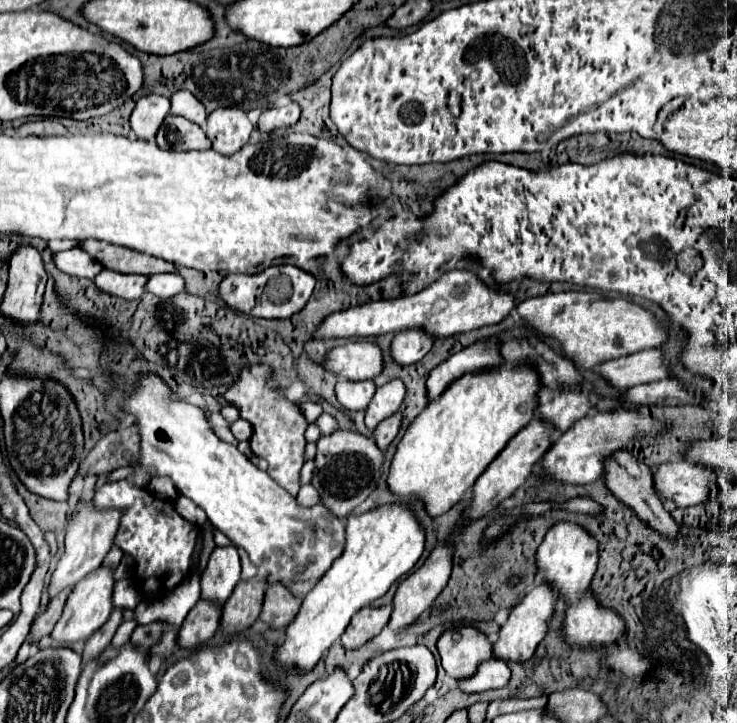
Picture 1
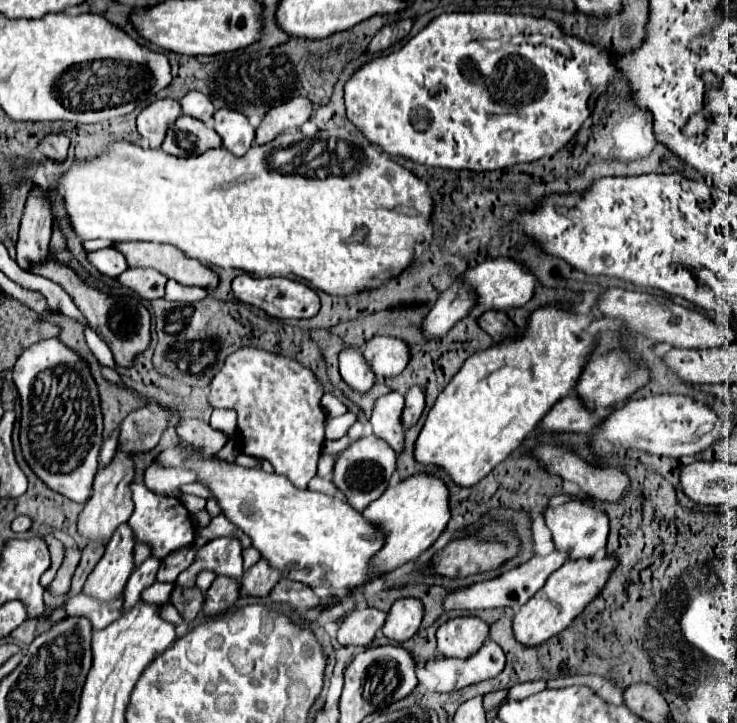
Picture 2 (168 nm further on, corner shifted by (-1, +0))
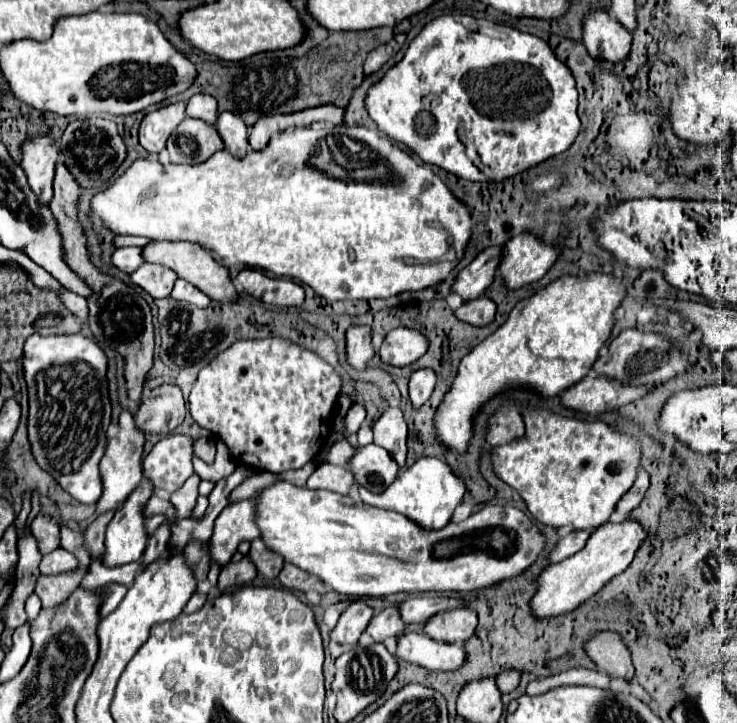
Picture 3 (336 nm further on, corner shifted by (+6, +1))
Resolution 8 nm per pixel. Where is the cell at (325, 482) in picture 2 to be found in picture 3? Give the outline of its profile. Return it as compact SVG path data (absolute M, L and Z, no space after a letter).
M319 464L315 472L307 478L307 488L323 488L337 494L349 494L351 486L355 484L351 470L335 466L335 464Z

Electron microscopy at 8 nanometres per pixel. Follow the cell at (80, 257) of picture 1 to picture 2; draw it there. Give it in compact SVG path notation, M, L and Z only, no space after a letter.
M100 249L100 251L92 251L88 253L88 261L92 267L96 267L102 275L106 277L116 277L122 271L128 269L126 259L122 253L118 253L116 249Z

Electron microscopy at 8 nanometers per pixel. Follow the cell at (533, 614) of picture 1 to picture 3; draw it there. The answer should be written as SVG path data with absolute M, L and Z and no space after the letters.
M625 518L623 522L617 522L617 524L605 522L603 526L599 526L587 540L583 550L565 558L559 564L549 566L541 574L539 590L531 600L533 614L539 618L551 618L581 606L587 598L599 592L611 578L621 574L631 564L631 560L635 558L635 552L645 542L645 538L647 538L647 530L635 518Z

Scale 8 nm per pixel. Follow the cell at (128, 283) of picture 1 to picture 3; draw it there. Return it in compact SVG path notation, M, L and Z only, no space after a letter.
M145 262L139 270L131 274L131 282L149 292L153 298L165 298L171 294L173 284L177 280L177 274L171 272L171 268L161 264L149 264Z

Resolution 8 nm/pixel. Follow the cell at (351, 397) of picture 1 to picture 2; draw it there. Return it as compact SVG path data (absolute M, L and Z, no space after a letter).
M344 349L340 353L340 375L346 385L350 385L360 395L368 393L374 385L374 373L366 365L358 349Z

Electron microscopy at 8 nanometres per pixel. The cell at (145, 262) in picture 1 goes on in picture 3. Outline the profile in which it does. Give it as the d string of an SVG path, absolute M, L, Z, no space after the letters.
M151 242L149 246L143 248L143 256L147 262L169 266L171 270L177 272L179 278L193 282L211 300L229 300L229 302L239 300L239 290L237 290L235 282L231 280L229 270L225 266L221 266L219 262L215 262L213 256L207 250L203 250L203 246L199 246L195 242Z

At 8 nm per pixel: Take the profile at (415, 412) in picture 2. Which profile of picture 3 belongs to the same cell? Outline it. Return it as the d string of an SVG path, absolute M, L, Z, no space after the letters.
M421 368L411 374L409 396L411 396L411 402L415 408L419 408L421 404L425 404L429 400L431 392L435 388L435 380L437 380L437 374L431 368Z

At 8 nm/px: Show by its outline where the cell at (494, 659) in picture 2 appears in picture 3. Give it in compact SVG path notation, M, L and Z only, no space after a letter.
M405 632L397 638L395 656L419 664L427 670L457 670L465 664L465 650L463 644L457 642L435 642L427 638L423 632Z

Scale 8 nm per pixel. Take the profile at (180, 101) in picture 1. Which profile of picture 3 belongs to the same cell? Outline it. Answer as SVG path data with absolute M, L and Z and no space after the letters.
M195 94L189 102L187 102L187 116L189 118L199 118L207 124L215 124L217 122L217 102L213 96L209 94Z

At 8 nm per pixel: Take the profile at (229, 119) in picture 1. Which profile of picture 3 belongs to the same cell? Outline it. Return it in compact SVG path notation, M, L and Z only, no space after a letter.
M221 112L219 120L217 120L217 130L225 142L225 148L231 152L231 156L243 158L247 154L247 150L249 150L247 126L239 116L235 116L231 112Z

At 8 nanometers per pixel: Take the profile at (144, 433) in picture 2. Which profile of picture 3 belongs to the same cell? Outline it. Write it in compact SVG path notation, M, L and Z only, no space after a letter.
M163 384L143 396L141 408L135 412L135 422L145 434L171 434L185 420L185 400L181 388Z

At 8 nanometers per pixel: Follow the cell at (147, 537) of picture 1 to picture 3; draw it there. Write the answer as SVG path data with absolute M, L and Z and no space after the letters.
M153 496L153 498L147 502L145 514L147 514L147 516L153 516L153 514L165 514L167 520L173 520L173 518L175 518L175 508L173 508L173 504L171 504L169 500L163 500L163 498Z

